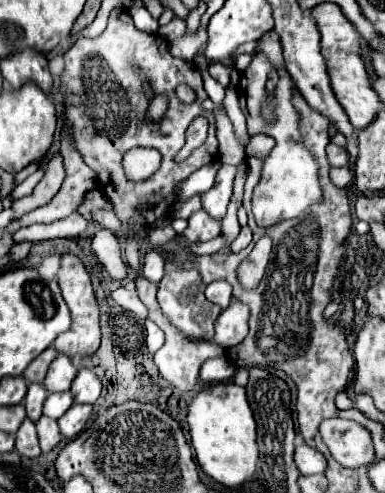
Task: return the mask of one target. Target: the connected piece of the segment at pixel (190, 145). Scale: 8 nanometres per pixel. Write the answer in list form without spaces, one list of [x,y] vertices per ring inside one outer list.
[[[197,117],[191,123],[191,127],[187,127],[187,141],[185,141],[183,149],[195,151],[197,147],[201,147],[205,143],[205,135],[207,135],[207,125],[201,125],[201,117]]]

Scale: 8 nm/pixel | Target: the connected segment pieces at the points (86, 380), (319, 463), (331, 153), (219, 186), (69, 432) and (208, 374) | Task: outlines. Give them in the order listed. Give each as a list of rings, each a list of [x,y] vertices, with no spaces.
[[[81,369],[71,385],[75,403],[95,403],[101,395],[101,381],[91,369]]]
[[[301,445],[295,449],[295,465],[301,475],[315,475],[325,471],[327,461],[319,451],[311,449],[309,445]]]
[[[327,145],[327,159],[331,163],[331,167],[343,167],[343,165],[349,165],[349,157],[347,157],[347,151],[343,147],[337,147],[337,145]]]
[[[221,163],[219,171],[217,171],[215,185],[201,195],[203,209],[205,209],[213,219],[217,219],[217,221],[221,221],[223,215],[225,215],[225,211],[227,211],[227,205],[229,205],[229,199],[231,199],[231,191],[233,191],[235,171],[237,171],[237,169],[235,169],[233,165]]]
[[[73,405],[63,417],[57,419],[61,435],[73,439],[77,433],[81,433],[87,419],[91,417],[91,411],[93,411],[93,405]]]
[[[223,355],[219,359],[207,359],[205,365],[201,367],[199,379],[203,383],[219,383],[219,381],[229,381],[235,373],[235,365]]]

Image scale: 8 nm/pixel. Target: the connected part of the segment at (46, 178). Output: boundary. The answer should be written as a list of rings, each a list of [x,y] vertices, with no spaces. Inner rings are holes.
[[[55,155],[55,157],[47,163],[45,175],[43,175],[43,179],[37,183],[37,187],[33,189],[33,193],[27,195],[27,197],[23,197],[23,199],[19,199],[19,201],[15,201],[15,203],[11,205],[11,209],[13,209],[13,213],[15,213],[13,221],[21,219],[25,213],[29,213],[29,211],[33,211],[33,209],[37,209],[37,207],[47,205],[47,203],[55,197],[55,193],[61,189],[63,177],[65,177],[63,159],[61,159],[61,155]]]

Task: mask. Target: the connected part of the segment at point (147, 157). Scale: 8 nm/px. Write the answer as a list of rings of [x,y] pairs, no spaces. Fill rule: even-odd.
[[[145,147],[131,149],[121,159],[121,165],[123,165],[127,179],[133,179],[135,183],[149,179],[159,169],[159,163],[161,163],[159,151],[145,149]]]

